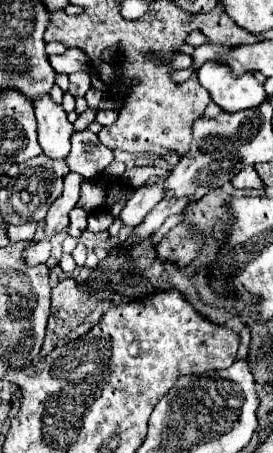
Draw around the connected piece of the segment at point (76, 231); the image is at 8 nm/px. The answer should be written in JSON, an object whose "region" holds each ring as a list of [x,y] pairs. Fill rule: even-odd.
{"region":[[[74,208],[70,212],[70,226],[68,226],[68,236],[78,238],[84,230],[86,230],[86,220],[88,220],[88,212],[82,212],[82,208]]]}

